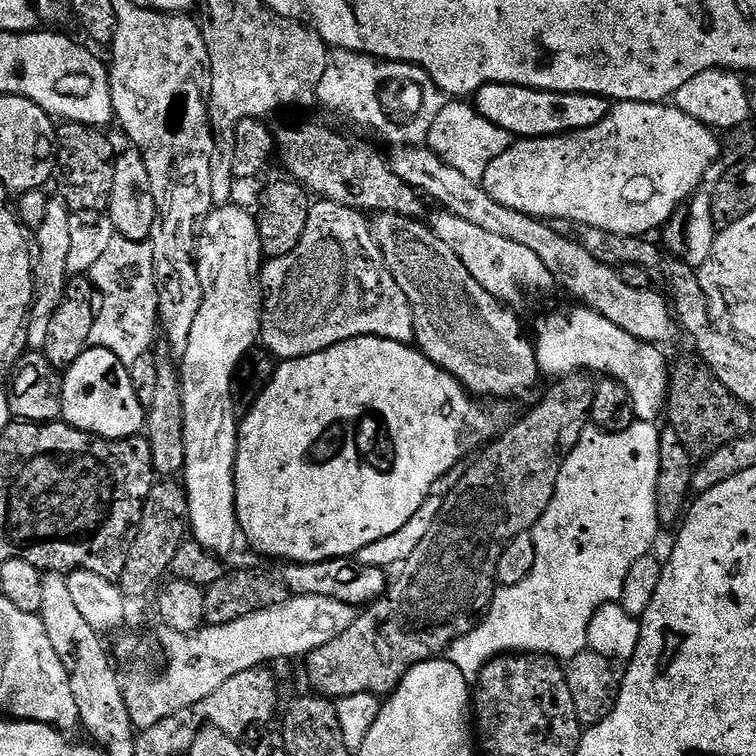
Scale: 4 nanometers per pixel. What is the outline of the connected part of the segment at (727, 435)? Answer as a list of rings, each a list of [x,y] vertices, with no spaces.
[[[695,355],[684,356],[677,364],[673,363],[668,377],[668,398],[666,420],[676,431],[681,446],[693,458],[703,458],[714,454],[722,446],[747,436],[753,431],[752,416],[747,407],[712,372],[703,360]]]

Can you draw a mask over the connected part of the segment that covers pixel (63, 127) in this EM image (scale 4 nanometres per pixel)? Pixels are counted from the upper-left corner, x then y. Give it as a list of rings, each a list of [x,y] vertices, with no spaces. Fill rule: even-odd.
[[[61,123],[58,128],[58,180],[65,204],[72,210],[96,210],[107,201],[114,186],[114,151],[103,131],[84,124]]]

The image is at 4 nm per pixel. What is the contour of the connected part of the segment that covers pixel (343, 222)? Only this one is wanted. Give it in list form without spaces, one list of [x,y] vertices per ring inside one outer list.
[[[329,200],[313,203],[308,209],[306,230],[294,251],[287,256],[271,257],[261,267],[258,287],[262,293],[259,347],[277,361],[293,360],[326,350],[330,346],[353,340],[359,336],[377,336],[387,340],[413,339],[412,311],[403,302],[397,304],[360,304],[360,288],[368,288],[372,280],[360,276],[360,231],[365,231],[366,220],[355,208],[345,208]]]

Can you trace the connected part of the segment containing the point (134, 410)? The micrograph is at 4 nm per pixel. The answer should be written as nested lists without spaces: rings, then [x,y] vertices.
[[[89,347],[66,369],[62,376],[62,416],[74,428],[103,436],[105,440],[127,440],[146,424],[146,408],[134,390],[129,365],[105,348]]]

